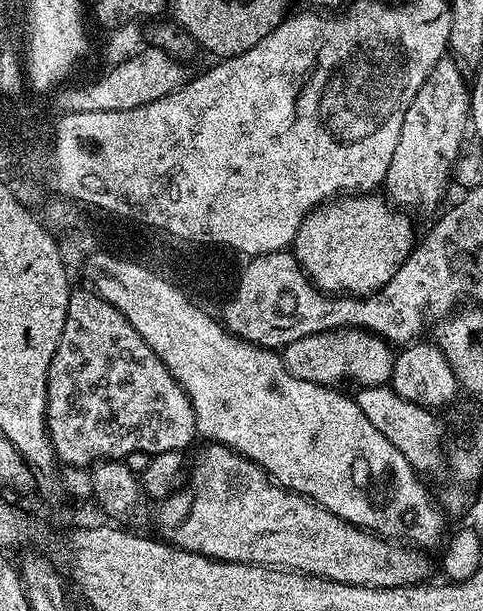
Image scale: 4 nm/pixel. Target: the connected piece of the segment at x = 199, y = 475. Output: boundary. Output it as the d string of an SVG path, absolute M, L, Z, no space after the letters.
M212 441L205 443L206 447L197 455L197 464L193 467L193 487L178 489L173 494L160 500L157 511L157 527L160 538L168 541L175 547L182 547L185 551L196 551L198 555L205 555L208 559L224 559L227 563L247 563L258 567L276 567L278 569L288 569L291 571L300 571L307 575L320 575L322 579L339 581L347 585L359 585L360 587L403 587L424 584L430 577L429 559L424 550L418 549L412 545L402 545L397 541L382 539L381 536L373 534L371 531L365 531L361 527L351 525L335 513L323 509L318 503L312 503L306 495L297 495L293 491L288 491L285 487L280 487L274 483L268 473L255 461L243 457L237 451L232 451L230 447L224 447L222 443Z

